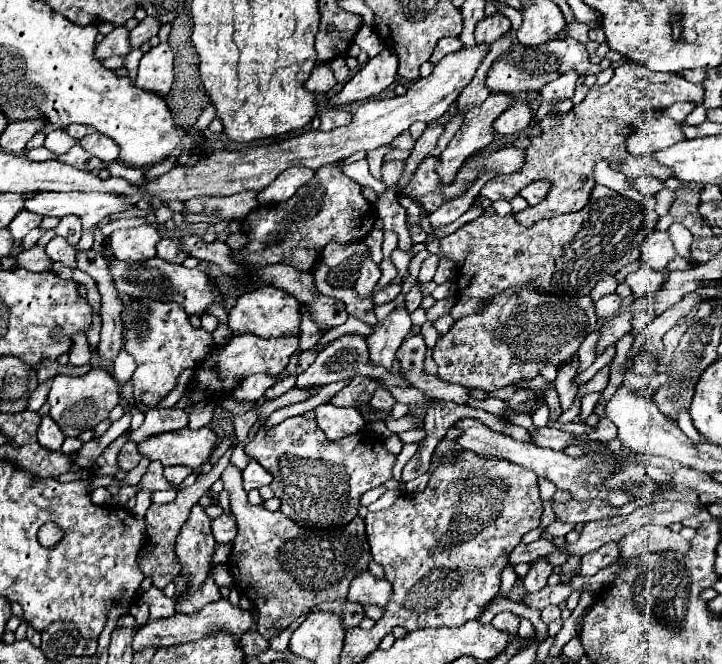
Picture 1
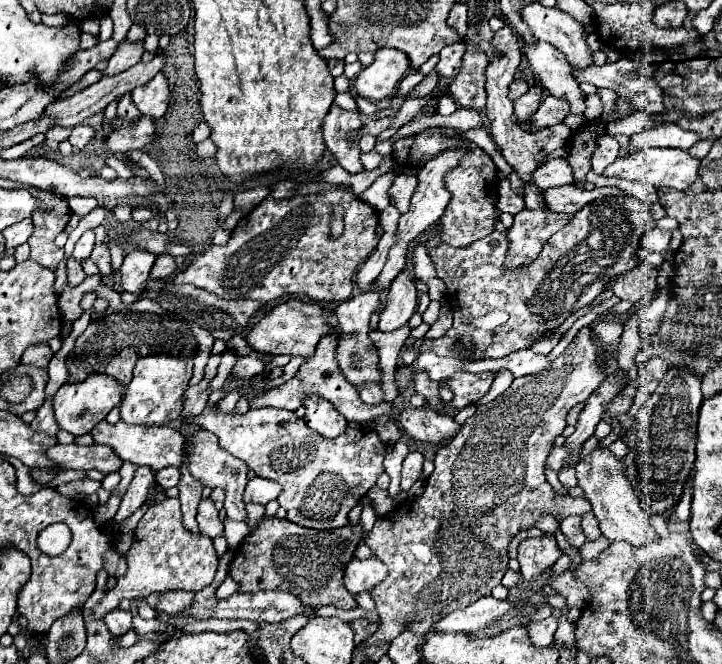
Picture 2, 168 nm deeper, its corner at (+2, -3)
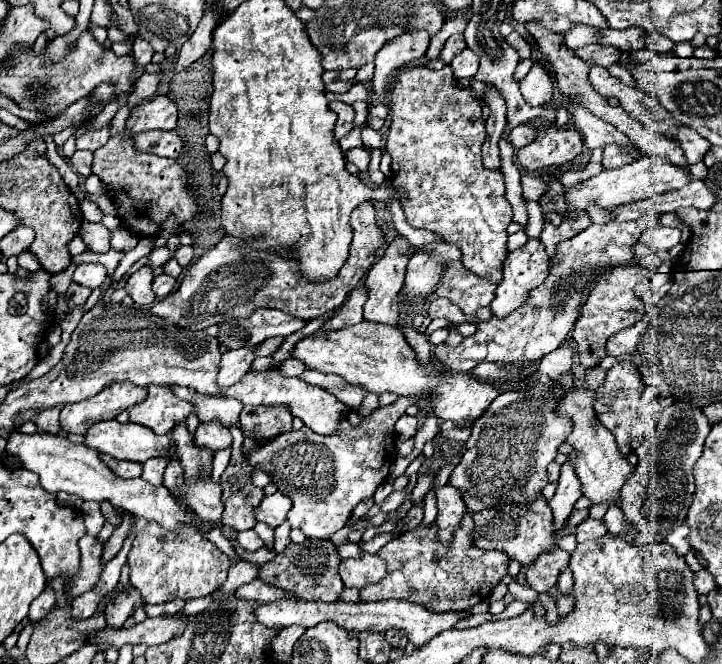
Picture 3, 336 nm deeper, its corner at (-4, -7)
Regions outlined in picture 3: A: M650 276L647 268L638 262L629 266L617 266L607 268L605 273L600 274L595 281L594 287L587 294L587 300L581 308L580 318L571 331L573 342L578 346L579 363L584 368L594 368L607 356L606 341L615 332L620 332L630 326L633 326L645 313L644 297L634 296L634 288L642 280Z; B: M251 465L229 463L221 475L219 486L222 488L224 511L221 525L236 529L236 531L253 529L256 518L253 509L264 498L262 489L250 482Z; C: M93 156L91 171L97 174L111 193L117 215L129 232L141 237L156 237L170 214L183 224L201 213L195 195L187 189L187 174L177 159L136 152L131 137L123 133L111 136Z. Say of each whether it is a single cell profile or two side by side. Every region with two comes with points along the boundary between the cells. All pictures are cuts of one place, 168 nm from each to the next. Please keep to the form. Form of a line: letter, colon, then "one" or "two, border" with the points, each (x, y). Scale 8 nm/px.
A: one
B: one
C: one

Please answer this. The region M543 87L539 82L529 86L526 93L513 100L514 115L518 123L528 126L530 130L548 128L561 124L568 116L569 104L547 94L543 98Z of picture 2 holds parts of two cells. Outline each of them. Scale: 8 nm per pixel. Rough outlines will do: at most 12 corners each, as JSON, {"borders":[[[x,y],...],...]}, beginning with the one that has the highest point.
{"borders":[[[539,82],[513,100],[518,123],[526,125],[543,99]],[[548,93],[526,126],[535,130],[561,124],[569,104]]]}

